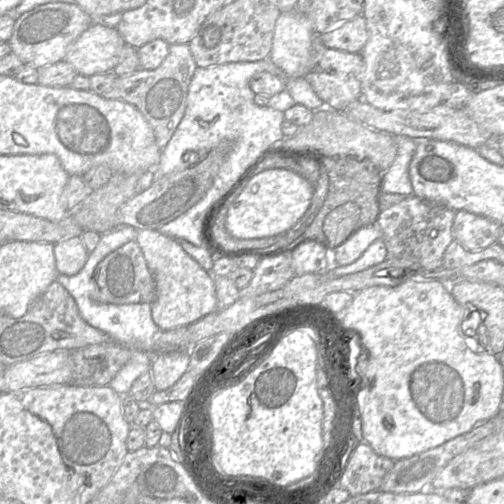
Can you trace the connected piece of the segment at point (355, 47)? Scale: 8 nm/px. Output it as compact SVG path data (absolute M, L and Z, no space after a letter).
M361 14L357 15L351 20L344 21L340 27L323 32L320 37L327 48L360 53L368 39L365 19Z

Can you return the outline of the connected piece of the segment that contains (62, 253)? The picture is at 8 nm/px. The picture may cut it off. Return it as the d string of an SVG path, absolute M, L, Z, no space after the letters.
M74 236L54 245L54 256L58 274L73 276L85 265L89 252L81 237Z

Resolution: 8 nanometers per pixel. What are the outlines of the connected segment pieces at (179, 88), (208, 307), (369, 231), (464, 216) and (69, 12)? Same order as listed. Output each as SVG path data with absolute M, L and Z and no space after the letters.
M172 44L167 57L159 67L154 70L138 69L133 73L117 76L110 89L102 96L134 105L152 127L156 144L162 150L184 116L188 87L196 68L189 44Z
M138 230L135 241L141 248L156 285L156 298L151 316L162 331L188 326L216 311L214 277L190 257L177 239L156 230Z
M377 224L360 228L345 242L331 251L333 264L345 266L353 263L377 239L383 239L383 231Z
M466 210L455 211L453 238L470 251L480 251L498 242L502 226Z
M49 2L36 6L20 15L13 27L8 43L23 64L35 68L64 60L67 48L93 23L93 18L76 3Z

